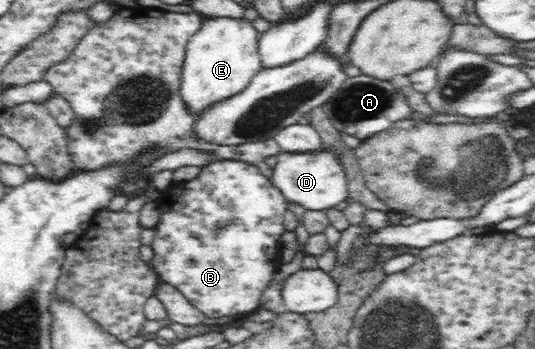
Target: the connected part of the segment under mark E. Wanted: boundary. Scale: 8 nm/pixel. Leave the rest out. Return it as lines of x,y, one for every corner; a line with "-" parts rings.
205,18
201,28
190,39
185,53
185,61
182,67
178,95
182,103
186,104
186,111
195,119
200,119
210,108
225,103
231,97
244,93
248,89
253,77
262,69
262,57
259,53
260,33
248,20
230,20

